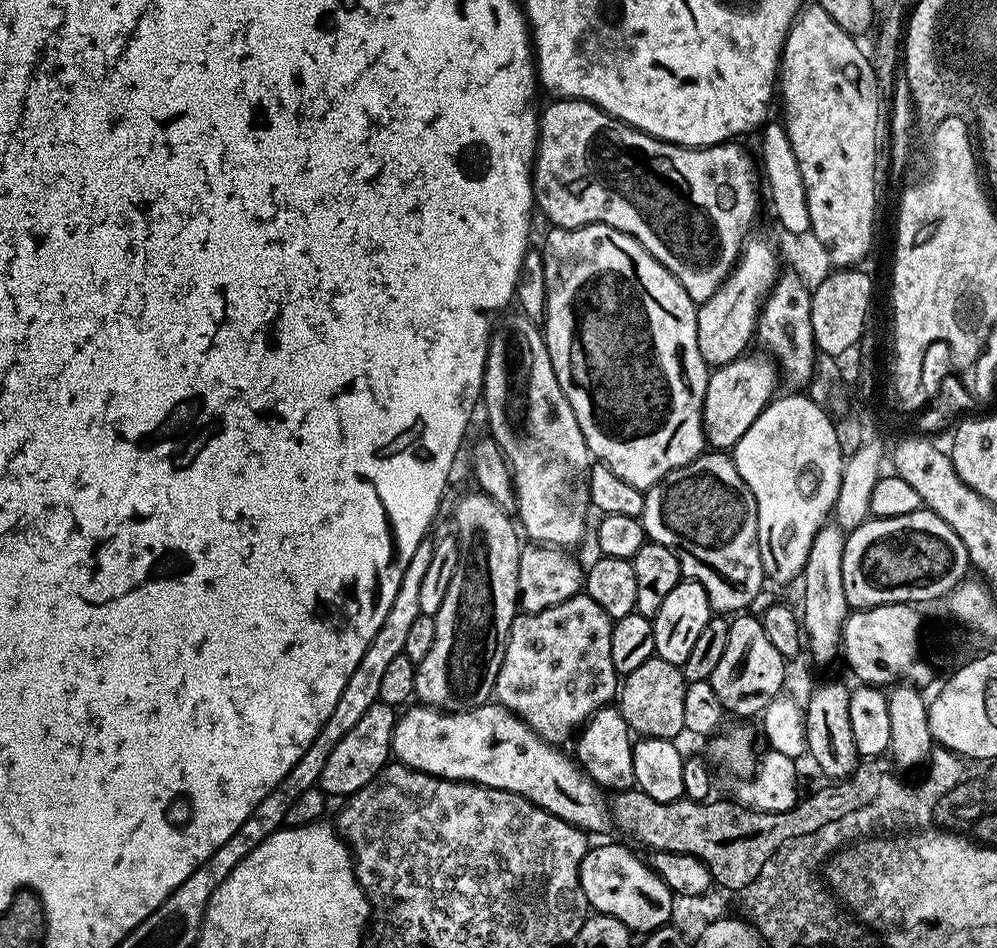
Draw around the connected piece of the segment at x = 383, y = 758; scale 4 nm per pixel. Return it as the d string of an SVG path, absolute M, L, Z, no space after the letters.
M377 702L362 714L362 718L338 746L326 758L326 766L320 775L319 789L329 797L347 798L360 788L371 784L374 777L383 770L385 764L389 763L392 750L392 735L396 729L398 712L391 704Z

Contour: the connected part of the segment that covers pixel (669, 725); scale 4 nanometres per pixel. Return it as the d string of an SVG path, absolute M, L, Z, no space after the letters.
M653 655L638 670L627 673L618 688L618 707L622 718L637 737L653 736L672 740L684 732L682 705L686 702L686 681L681 665Z

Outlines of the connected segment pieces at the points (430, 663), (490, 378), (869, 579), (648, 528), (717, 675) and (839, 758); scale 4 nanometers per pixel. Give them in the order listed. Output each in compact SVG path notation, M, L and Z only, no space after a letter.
M472 490L469 496L464 496L457 502L452 520L456 523L454 536L458 541L458 562L448 583L446 598L442 598L442 606L436 611L434 646L430 646L430 654L426 654L426 658L416 664L414 696L421 705L430 708L446 712L466 712L479 704L489 703L496 686L512 619L518 615L518 562L522 540L513 517L479 490Z
M539 327L530 330L530 342L536 358L530 378L530 422L536 430L538 440L542 442L514 442L508 426L504 426L502 340L496 340L494 346L488 346L484 367L482 410L490 410L490 414L486 417L486 426L494 426L492 436L498 436L498 442L502 442L500 448L508 450L506 454L510 454L511 462L516 464L514 470L518 470L518 476L512 476L512 480L518 480L514 512L523 535L525 537L528 535L527 539L537 544L551 544L553 548L568 550L573 547L571 544L580 544L585 539L586 532L578 530L586 530L589 527L588 486L574 482L582 466L590 466L590 453L586 446L586 438L578 426L578 418L574 418L574 410L570 410L570 402L566 402L566 394L562 394L562 386L558 386L558 378L550 362L544 334Z
M921 506L916 512L904 513L896 517L868 518L864 524L847 533L842 554L842 586L850 598L865 596L872 604L903 604L904 580L924 580L924 596L928 600L939 601L969 571L968 555L962 546L962 538L938 518L938 514Z
M705 450L696 456L686 466L682 466L678 470L674 470L670 474L666 474L652 488L644 492L644 515L642 517L645 537L653 544L661 544L666 546L678 558L681 573L687 579L697 580L706 590L708 601L712 607L713 613L716 614L740 614L748 608L756 600L756 595L760 592L760 587L766 581L766 573L762 566L762 558L758 550L758 506L754 502L754 494L750 490L750 486L746 486L746 482L742 482L742 474L738 474L738 470L734 466L731 455L724 450Z
M740 614L731 621L726 650L711 679L714 694L718 694L718 702L722 702L725 713L742 716L738 718L759 717L781 695L786 661L766 636L761 621L748 615L752 614Z
M820 684L813 687L804 718L804 740L808 744L807 753L814 756L822 768L822 774L832 782L846 779L858 763L858 753L854 742L854 730L850 727L849 685Z

